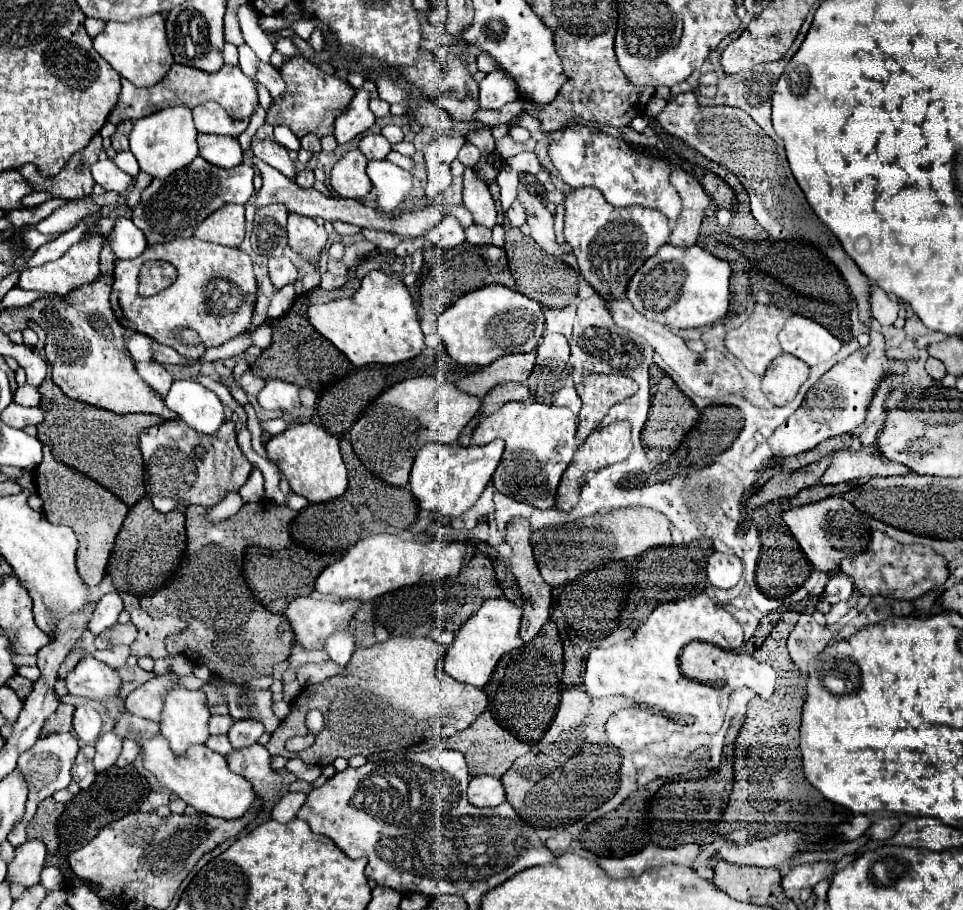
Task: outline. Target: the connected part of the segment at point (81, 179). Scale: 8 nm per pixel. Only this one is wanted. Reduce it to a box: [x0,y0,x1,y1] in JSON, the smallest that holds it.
[20,134,102,198]

